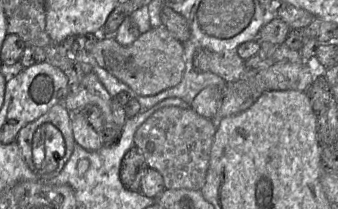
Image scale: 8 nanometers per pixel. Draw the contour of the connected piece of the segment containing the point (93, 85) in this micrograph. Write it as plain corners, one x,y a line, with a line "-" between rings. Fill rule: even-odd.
93,72
85,74
77,88
70,88
63,105
70,112
76,112
86,105
96,105
103,114
105,127
114,128
115,126
112,97

